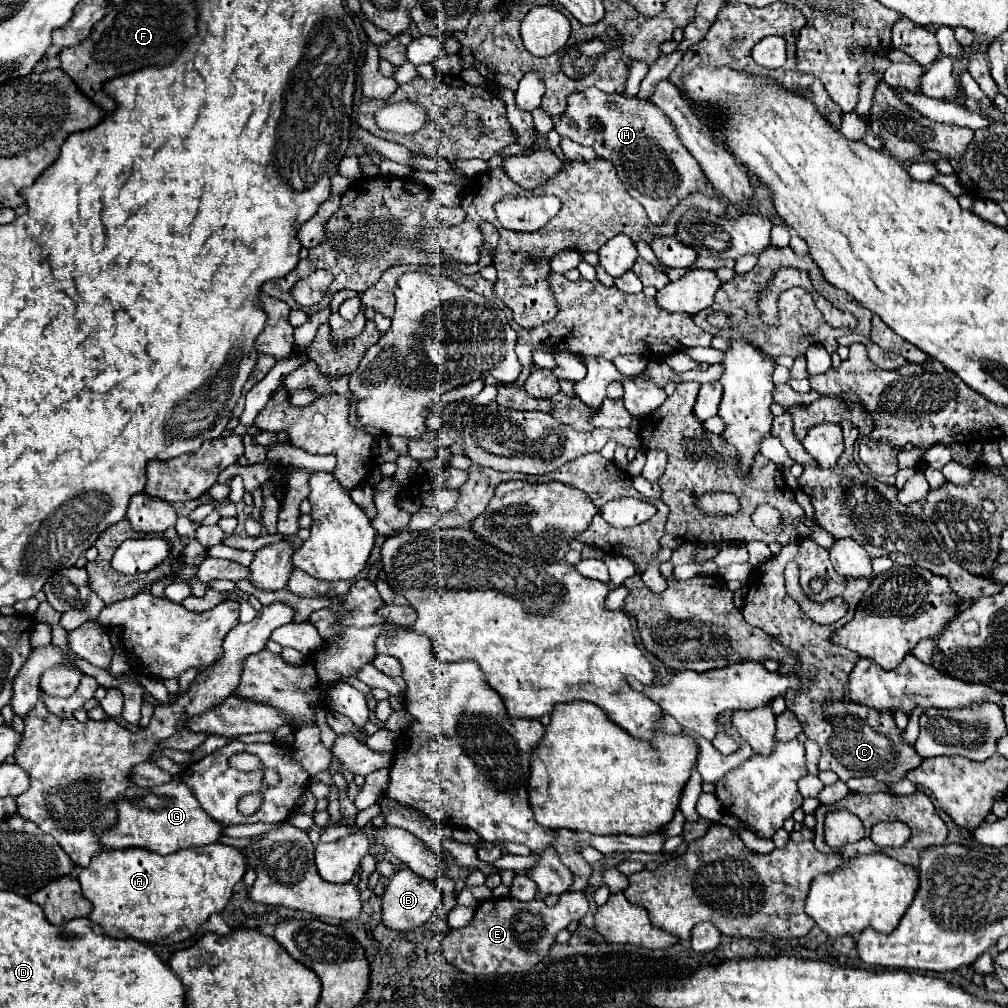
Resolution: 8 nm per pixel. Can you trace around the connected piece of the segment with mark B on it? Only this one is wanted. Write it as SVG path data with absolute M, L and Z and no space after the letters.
M402 868L392 876L392 880L386 886L386 892L382 896L382 922L388 928L400 930L400 932L412 930L416 926L422 926L424 922L428 922L428 918L438 908L438 904L440 904L440 890L434 886L434 882L422 880L418 874L410 872L410 868Z

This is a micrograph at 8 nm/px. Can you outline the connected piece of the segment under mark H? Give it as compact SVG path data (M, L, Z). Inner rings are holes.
M586 88L582 92L574 92L568 96L566 112L560 116L560 122L554 126L554 130L562 138L570 138L578 144L594 148L600 158L612 162L614 168L618 170L618 178L624 184L626 192L644 206L652 224L664 224L668 214L672 212L672 208L688 194L692 194L692 192L712 194L712 186L706 180L706 176L702 174L700 164L684 148L684 144L680 142L676 130L672 128L670 120L664 116L664 112L648 100L642 100L638 96L626 96L624 92L608 94L598 88Z

